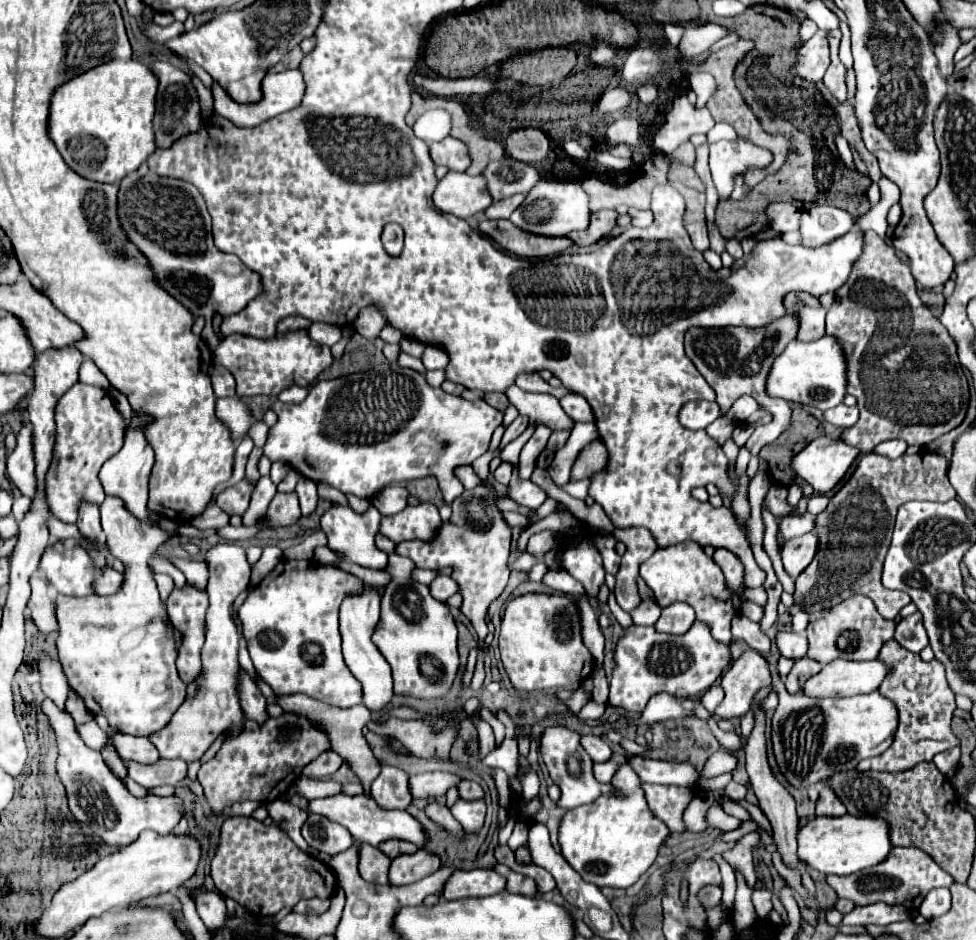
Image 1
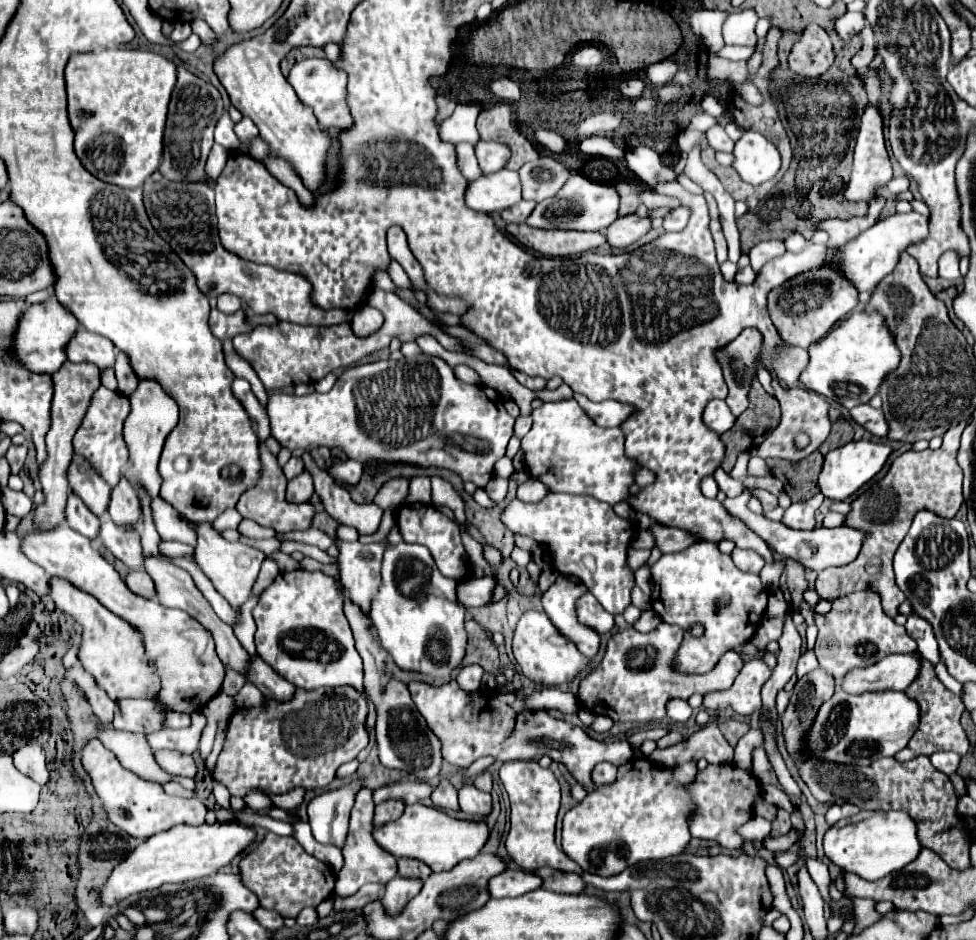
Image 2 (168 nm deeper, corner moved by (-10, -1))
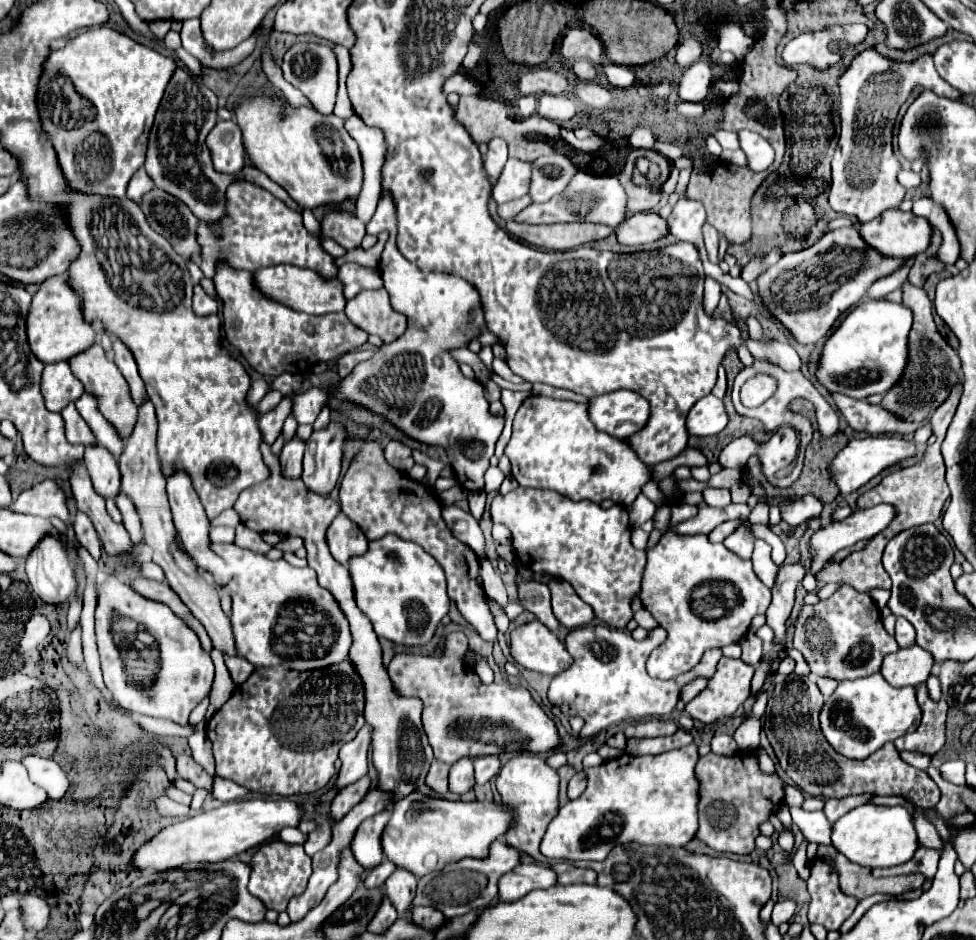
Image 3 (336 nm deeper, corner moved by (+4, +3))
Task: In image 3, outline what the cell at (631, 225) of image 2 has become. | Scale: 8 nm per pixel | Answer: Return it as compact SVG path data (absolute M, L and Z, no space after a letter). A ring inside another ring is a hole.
M652 211L634 213L614 229L614 235L618 237L620 245L650 243L666 235L666 221Z

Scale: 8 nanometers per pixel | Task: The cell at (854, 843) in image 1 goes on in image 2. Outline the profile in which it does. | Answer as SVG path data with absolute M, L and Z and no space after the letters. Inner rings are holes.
M860 811L854 817L838 821L824 835L824 851L828 859L840 869L858 873L868 881L882 879L888 873L906 867L918 857L920 849L922 845L916 835L916 823L904 811Z

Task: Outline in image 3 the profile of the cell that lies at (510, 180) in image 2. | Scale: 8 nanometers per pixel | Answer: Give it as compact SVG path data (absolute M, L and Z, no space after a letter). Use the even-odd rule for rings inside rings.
M508 159L498 181L492 185L490 199L494 199L498 205L508 203L516 197L526 195L528 185L530 185L530 163L524 163L518 159Z

